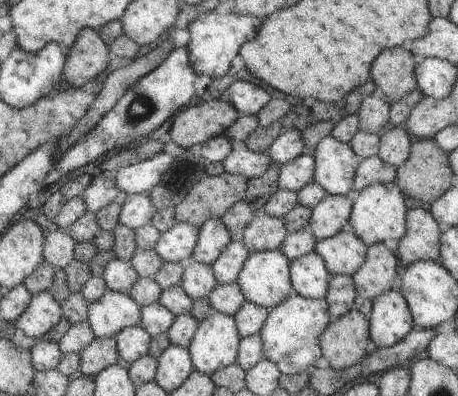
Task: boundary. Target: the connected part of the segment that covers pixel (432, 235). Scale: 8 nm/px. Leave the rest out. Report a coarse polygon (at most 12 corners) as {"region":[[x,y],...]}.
{"region":[[422,208],[404,213],[399,267],[437,261],[441,231]]}

